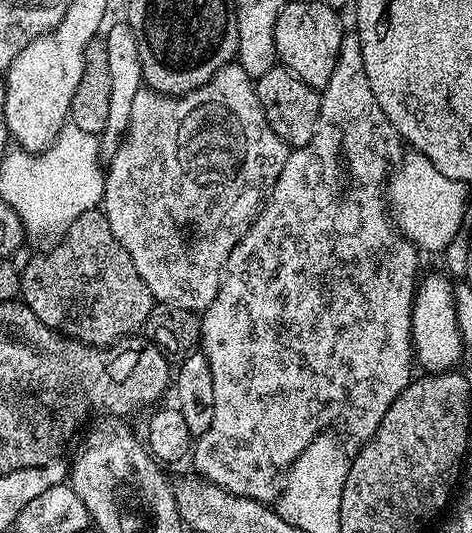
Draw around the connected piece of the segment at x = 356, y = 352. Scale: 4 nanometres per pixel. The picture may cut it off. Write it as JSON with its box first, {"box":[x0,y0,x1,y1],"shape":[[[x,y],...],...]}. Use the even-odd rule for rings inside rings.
{"box":[193,32,420,504],"shape":[[[354,32],[344,33],[341,40],[341,48],[337,56],[337,64],[333,68],[333,76],[329,76],[329,84],[322,87],[321,97],[319,100],[319,119],[317,120],[317,128],[313,132],[313,140],[309,140],[309,144],[292,149],[288,153],[285,160],[285,168],[281,168],[281,176],[277,176],[277,180],[271,189],[267,191],[265,201],[260,205],[259,213],[251,219],[251,227],[249,227],[243,235],[247,238],[247,320],[243,320],[243,332],[237,334],[237,338],[225,338],[221,340],[221,344],[213,344],[213,348],[201,348],[205,360],[208,361],[209,370],[212,372],[213,378],[213,420],[205,434],[196,437],[193,442],[193,459],[195,458],[194,473],[198,477],[204,478],[205,481],[211,482],[214,486],[219,486],[223,490],[228,490],[234,494],[240,494],[246,498],[252,498],[257,502],[264,504],[270,503],[272,499],[278,495],[281,489],[281,479],[286,475],[287,470],[297,460],[297,456],[301,456],[301,452],[305,452],[305,448],[309,448],[309,444],[319,434],[330,431],[331,426],[335,426],[339,421],[343,421],[347,425],[347,430],[353,437],[358,440],[366,440],[375,435],[377,428],[381,424],[381,420],[385,416],[385,412],[389,412],[389,408],[393,404],[393,400],[397,400],[397,396],[401,396],[401,392],[413,380],[411,374],[411,362],[413,366],[413,343],[411,341],[411,306],[415,303],[415,292],[417,289],[417,277],[415,273],[419,270],[420,251],[415,249],[413,243],[407,241],[406,238],[400,236],[390,217],[387,209],[387,200],[385,197],[385,187],[387,179],[392,170],[398,166],[405,153],[405,143],[399,137],[397,128],[393,128],[393,124],[389,124],[389,116],[385,116],[385,112],[381,112],[381,104],[377,104],[377,96],[373,96],[373,88],[369,88],[369,76],[365,76],[365,56],[361,56],[361,40],[359,35]]]}

